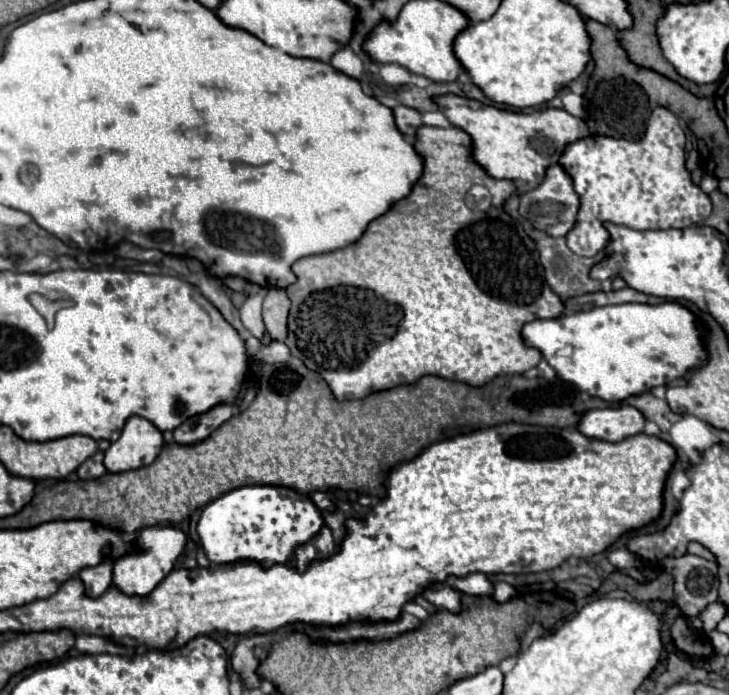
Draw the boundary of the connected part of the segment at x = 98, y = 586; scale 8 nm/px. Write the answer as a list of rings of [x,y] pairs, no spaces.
[[[107,560],[95,568],[83,568],[79,572],[79,578],[85,586],[85,594],[89,598],[99,598],[101,594],[105,594],[111,588],[111,566],[113,562]]]

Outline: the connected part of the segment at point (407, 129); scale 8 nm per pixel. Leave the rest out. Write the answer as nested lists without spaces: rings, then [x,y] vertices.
[[[397,106],[397,108],[393,108],[393,114],[395,114],[397,128],[407,136],[407,140],[415,140],[417,128],[423,126],[421,112],[415,108],[409,108],[409,106]]]

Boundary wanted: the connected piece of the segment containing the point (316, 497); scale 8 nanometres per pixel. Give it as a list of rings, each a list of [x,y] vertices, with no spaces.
[[[314,492],[310,494],[311,500],[320,510],[327,510],[333,512],[336,510],[335,505],[333,504],[331,498],[325,493]]]

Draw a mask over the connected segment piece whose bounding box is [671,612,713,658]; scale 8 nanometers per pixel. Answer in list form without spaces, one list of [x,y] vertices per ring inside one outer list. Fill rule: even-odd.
[[[679,612],[679,624],[671,626],[671,638],[673,638],[675,646],[681,652],[685,652],[687,656],[703,656],[703,658],[713,656],[713,646],[711,646],[709,638],[705,636],[705,632],[691,628],[689,620],[683,612]]]

